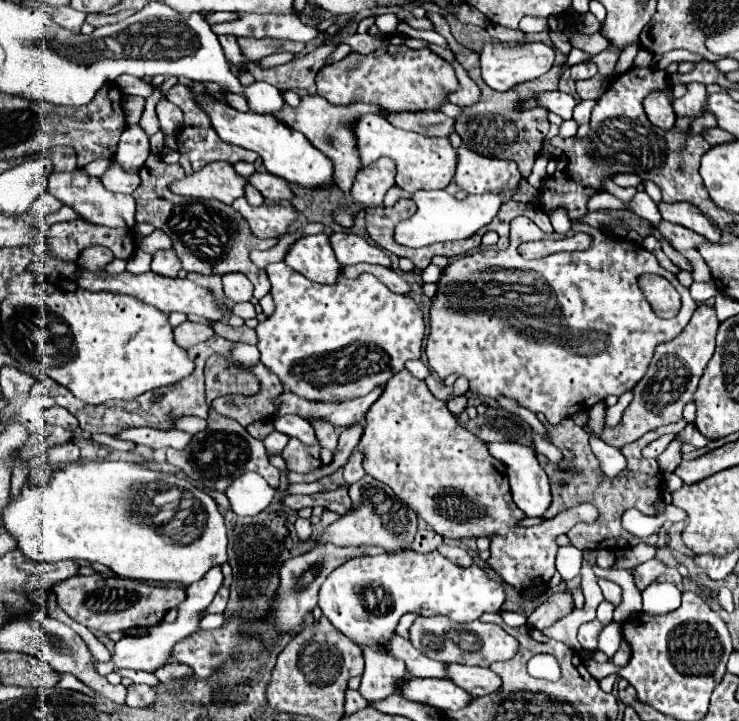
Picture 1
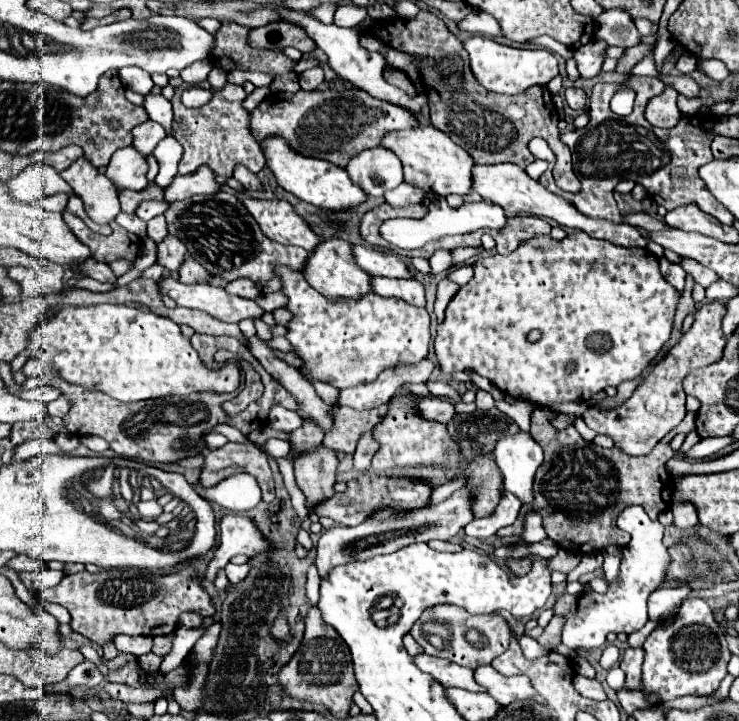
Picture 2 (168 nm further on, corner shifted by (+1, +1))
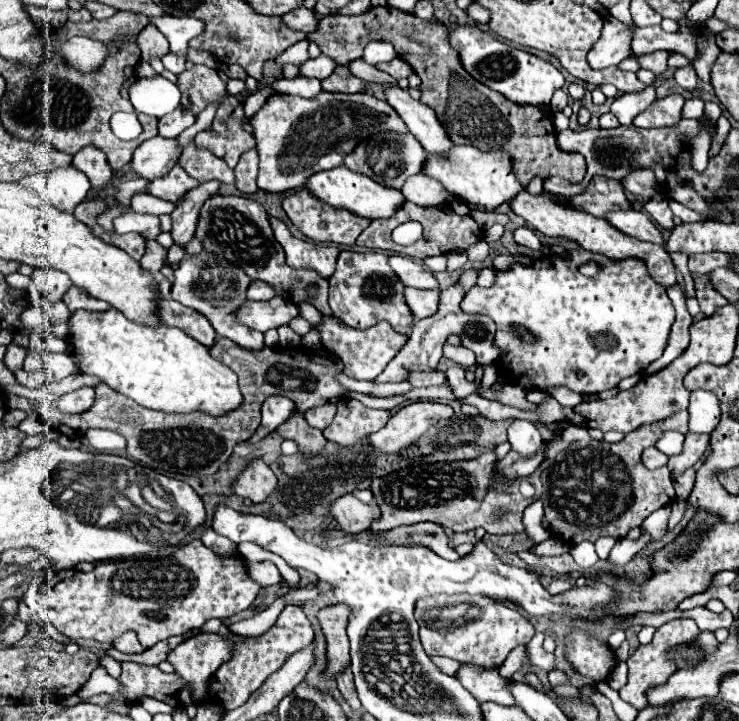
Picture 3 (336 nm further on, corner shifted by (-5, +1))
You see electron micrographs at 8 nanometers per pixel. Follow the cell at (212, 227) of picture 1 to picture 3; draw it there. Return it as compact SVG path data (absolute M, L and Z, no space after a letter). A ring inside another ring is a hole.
M212 196L200 212L198 228L196 228L196 238L202 240L204 250L226 258L234 266L242 268L250 278L262 280L270 284L278 296L300 304L308 302L308 286L316 284L316 298L312 304L318 308L320 314L330 314L328 306L328 280L320 278L312 270L292 270L286 260L284 260L284 250L276 242L272 230L270 230L270 220L264 210L264 206L252 198L246 196Z

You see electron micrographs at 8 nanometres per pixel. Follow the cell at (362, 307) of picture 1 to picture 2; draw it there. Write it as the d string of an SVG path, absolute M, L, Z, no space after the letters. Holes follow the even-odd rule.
M274 266L274 274L282 282L280 292L288 298L286 310L292 312L292 320L286 326L286 340L292 344L292 352L304 362L300 366L302 376L328 382L342 390L374 382L382 370L400 364L418 364L426 358L430 344L430 316L426 308L410 306L398 298L382 298L374 292L358 300L338 298L338 302L328 302L300 272L288 266Z

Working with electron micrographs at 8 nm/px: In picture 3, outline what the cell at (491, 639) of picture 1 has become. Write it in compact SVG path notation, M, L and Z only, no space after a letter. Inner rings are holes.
M434 594L414 606L420 640L428 656L448 656L484 668L500 668L506 656L534 636L534 626L516 610L484 596Z

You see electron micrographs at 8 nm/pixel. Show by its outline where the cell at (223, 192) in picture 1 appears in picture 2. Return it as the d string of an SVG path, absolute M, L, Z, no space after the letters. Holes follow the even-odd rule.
M200 166L194 174L186 174L186 176L178 174L172 180L172 184L164 190L164 196L166 196L166 202L174 202L190 196L210 196L220 192L220 188L222 186L216 182L214 170L210 170L208 166Z

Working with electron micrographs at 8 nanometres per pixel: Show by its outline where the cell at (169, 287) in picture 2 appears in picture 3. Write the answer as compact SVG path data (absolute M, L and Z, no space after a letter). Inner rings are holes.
M274 296L268 302L246 302L240 308L238 318L248 328L266 332L270 328L280 328L284 324L290 324L290 320L296 318L298 314L300 312L294 302L284 302L284 298Z

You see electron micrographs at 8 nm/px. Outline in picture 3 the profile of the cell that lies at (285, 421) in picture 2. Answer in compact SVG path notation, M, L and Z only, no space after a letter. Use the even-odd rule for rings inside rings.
M272 396L264 400L262 406L262 424L256 430L258 438L268 436L270 432L274 432L282 422L286 422L294 412L294 402L290 398L284 396Z

